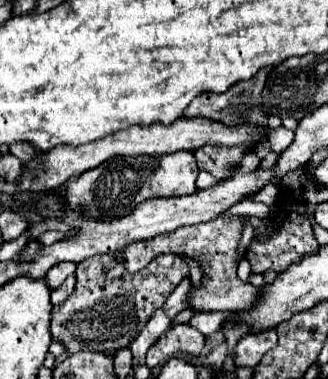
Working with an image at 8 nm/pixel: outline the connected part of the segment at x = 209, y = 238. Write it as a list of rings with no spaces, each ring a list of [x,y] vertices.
[[[217,217],[217,219],[201,223],[201,225],[181,227],[173,233],[157,235],[157,237],[127,245],[123,249],[123,255],[125,255],[123,265],[125,265],[125,269],[129,269],[129,273],[135,273],[135,271],[143,269],[159,253],[189,255],[189,257],[197,259],[201,263],[201,269],[203,269],[203,287],[193,289],[193,297],[189,299],[189,305],[195,311],[243,311],[243,309],[251,309],[257,303],[261,289],[253,287],[251,283],[243,283],[237,277],[237,255],[235,253],[237,253],[241,231],[243,231],[243,225],[241,225],[239,217]]]

